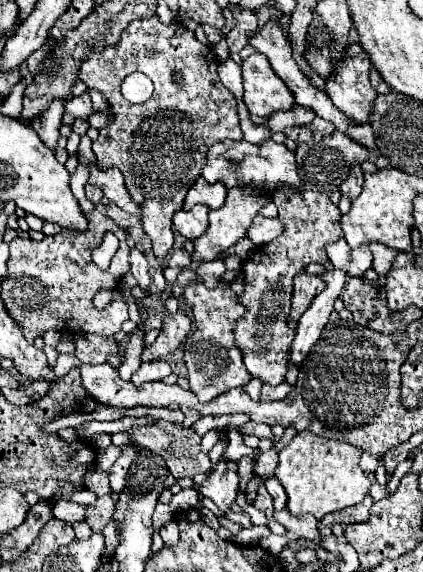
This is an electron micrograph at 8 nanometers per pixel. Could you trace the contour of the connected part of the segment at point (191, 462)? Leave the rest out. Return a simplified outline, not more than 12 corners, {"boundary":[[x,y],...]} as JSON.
{"boundary":[[167,420],[131,426],[135,444],[163,456],[175,478],[209,472],[201,436]]}

